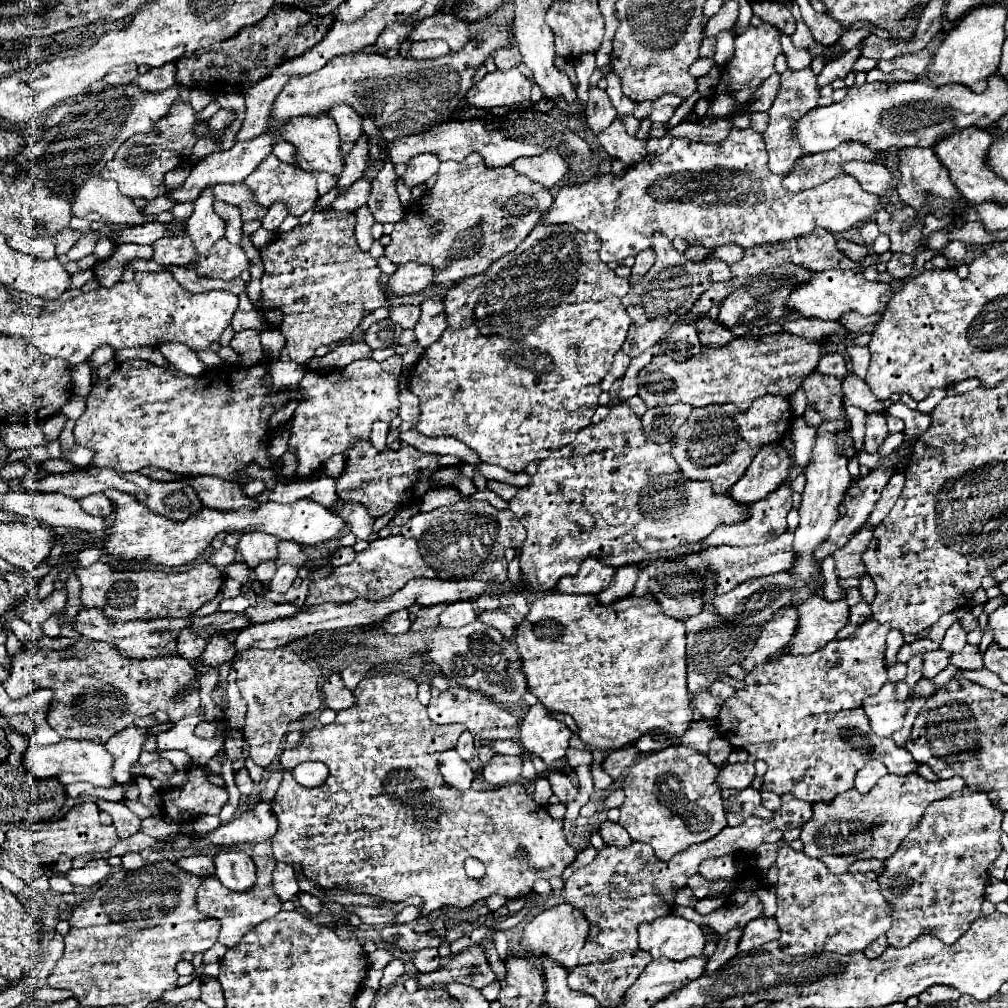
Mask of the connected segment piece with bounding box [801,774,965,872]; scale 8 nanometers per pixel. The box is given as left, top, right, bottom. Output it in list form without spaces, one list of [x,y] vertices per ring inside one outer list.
[[[919,774],[911,776],[883,776],[869,794],[861,794],[855,788],[835,796],[829,804],[815,804],[813,806],[813,820],[801,828],[801,842],[803,852],[807,856],[815,856],[823,860],[831,872],[845,872],[849,864],[855,860],[877,858],[887,860],[903,838],[919,824],[925,808],[933,800],[941,800],[953,792],[965,788],[963,778],[953,776],[949,780],[929,782]]]

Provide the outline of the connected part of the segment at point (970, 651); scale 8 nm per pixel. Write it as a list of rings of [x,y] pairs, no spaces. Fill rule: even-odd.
[[[967,644],[963,650],[951,654],[951,664],[959,670],[981,670],[983,668],[983,658],[981,658],[977,646]]]

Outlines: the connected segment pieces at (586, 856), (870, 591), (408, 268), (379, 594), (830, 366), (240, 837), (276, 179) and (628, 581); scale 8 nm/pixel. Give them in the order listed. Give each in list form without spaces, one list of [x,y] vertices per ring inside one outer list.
[[[593,846],[585,848],[585,850],[583,850],[583,852],[577,856],[577,860],[575,860],[569,867],[565,869],[561,877],[563,881],[565,882],[569,875],[571,875],[574,870],[579,868],[579,866],[585,866],[587,862],[591,862],[595,854],[597,854],[597,852],[595,852],[595,848],[593,848]]]
[[[869,576],[861,578],[861,596],[863,596],[865,604],[871,604],[871,600],[875,598],[875,584]]]
[[[403,264],[397,268],[397,272],[389,278],[387,288],[395,296],[405,296],[405,294],[417,294],[433,284],[433,266],[429,264]]]
[[[389,534],[385,538],[373,540],[363,552],[357,554],[357,558],[351,564],[335,568],[329,578],[313,582],[305,604],[323,604],[323,602],[341,604],[341,602],[353,602],[355,598],[383,600],[401,590],[413,578],[435,578],[435,570],[431,570],[423,562],[417,550],[417,542],[413,538],[405,538],[401,534],[397,536]]]
[[[833,352],[833,354],[825,354],[817,368],[819,374],[827,374],[827,376],[837,376],[839,380],[847,374],[847,364],[845,364],[845,358],[839,354],[839,352]]]
[[[261,802],[253,812],[245,812],[237,816],[233,822],[219,826],[217,830],[203,836],[203,840],[211,840],[213,844],[235,848],[241,844],[255,844],[259,840],[269,840],[271,834],[277,832],[277,820],[271,816],[271,804]]]
[[[273,154],[267,156],[267,160],[261,162],[261,166],[251,174],[247,176],[245,184],[251,186],[257,202],[261,206],[271,206],[273,202],[285,202],[289,212],[293,216],[301,216],[305,214],[313,204],[315,200],[319,198],[317,194],[317,180],[315,180],[315,174],[311,172],[305,172],[303,168],[299,166],[293,166],[293,164],[283,164],[279,158],[275,158]]]
[[[631,564],[631,566],[621,566],[617,568],[615,572],[615,580],[611,582],[611,586],[607,590],[603,590],[597,598],[603,602],[603,604],[611,604],[615,598],[623,598],[623,596],[629,596],[635,588],[635,582],[637,582],[637,576],[639,576],[639,564]]]

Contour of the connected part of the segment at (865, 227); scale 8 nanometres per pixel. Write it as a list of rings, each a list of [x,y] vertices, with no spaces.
[[[867,220],[867,224],[861,224],[861,230],[859,230],[865,246],[871,246],[873,240],[879,236],[879,230],[877,230],[877,224],[875,220]]]

